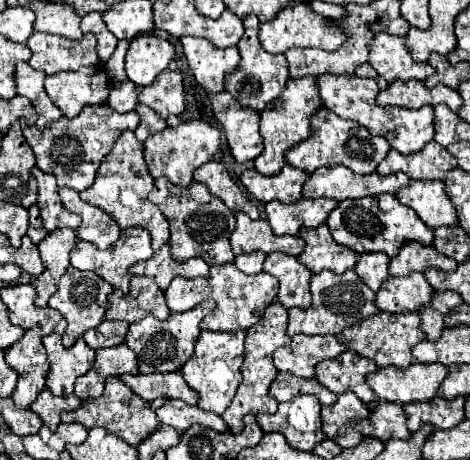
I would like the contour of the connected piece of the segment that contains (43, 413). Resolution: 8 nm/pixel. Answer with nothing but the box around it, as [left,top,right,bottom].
[31,389,81,441]

